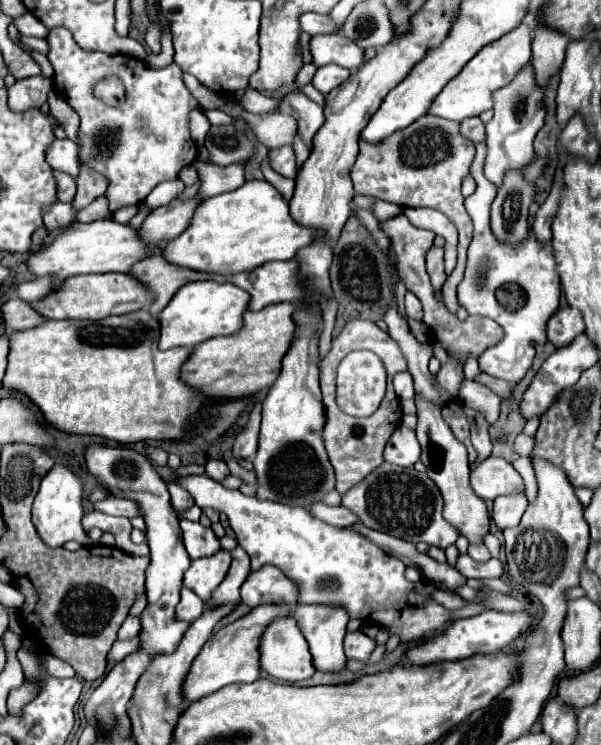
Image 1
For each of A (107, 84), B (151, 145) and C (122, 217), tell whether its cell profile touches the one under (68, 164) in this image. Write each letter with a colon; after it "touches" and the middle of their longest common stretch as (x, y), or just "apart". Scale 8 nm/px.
A: apart
B: touches (78, 155)
C: apart

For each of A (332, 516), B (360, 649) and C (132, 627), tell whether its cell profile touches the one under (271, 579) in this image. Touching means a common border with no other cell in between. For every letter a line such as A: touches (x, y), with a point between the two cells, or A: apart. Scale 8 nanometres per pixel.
A: apart
B: apart
C: apart

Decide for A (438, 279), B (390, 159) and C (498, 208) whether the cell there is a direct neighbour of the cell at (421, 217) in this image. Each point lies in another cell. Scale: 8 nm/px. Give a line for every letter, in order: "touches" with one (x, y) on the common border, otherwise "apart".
A: touches (443, 264)
B: touches (453, 225)
C: apart

